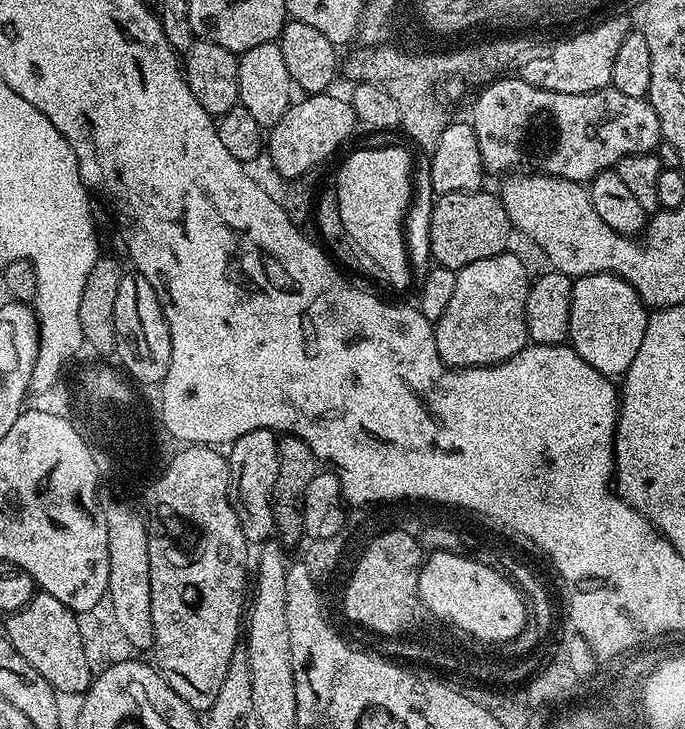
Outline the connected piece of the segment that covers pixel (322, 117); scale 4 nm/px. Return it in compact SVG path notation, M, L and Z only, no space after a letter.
M308 94L297 99L278 118L266 136L266 156L272 159L276 172L284 176L285 181L296 180L307 176L323 162L327 156L332 156L348 140L348 135L358 128L358 121L351 103L333 94Z

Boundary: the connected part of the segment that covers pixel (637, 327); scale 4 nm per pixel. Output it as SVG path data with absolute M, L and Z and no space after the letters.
M608 272L577 276L572 282L567 343L603 376L623 377L642 347L649 315L649 309L640 301L639 294L634 286L630 286L630 282Z

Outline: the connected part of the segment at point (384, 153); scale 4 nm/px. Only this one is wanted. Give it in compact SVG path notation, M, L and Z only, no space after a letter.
M364 148L361 152L352 152L344 160L344 165L340 168L340 173L336 176L336 185L334 191L338 198L338 214L342 214L342 226L346 230L348 237L352 239L353 244L360 248L366 254L366 258L370 258L370 262L374 262L376 272L384 275L384 280L392 288L404 288L407 284L413 283L412 267L408 264L408 244L404 241L404 217L408 215L408 206L412 202L412 173L414 171L414 160L404 148Z

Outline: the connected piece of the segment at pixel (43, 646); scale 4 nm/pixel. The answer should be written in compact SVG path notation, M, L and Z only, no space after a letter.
M37 591L32 601L22 610L7 617L6 633L8 639L46 682L55 688L57 693L79 697L87 692L94 679L94 667L86 660L82 648L81 631L78 630L77 613L71 612L58 598Z

